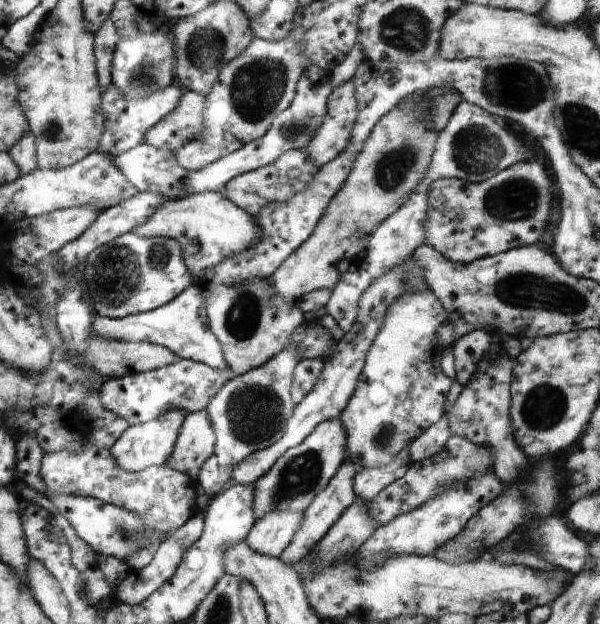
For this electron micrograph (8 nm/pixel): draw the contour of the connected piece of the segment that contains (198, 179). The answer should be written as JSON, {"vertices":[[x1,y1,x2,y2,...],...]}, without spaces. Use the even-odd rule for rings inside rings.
{"vertices":[[320,65,307,67,307,71,300,76,298,90,295,92,290,107,276,117,274,123,268,128,266,135,260,140,251,141,250,144,244,145,238,152,231,153,226,157,220,157,218,161,214,161,212,165,206,165,204,169,188,171,186,177,184,177,184,185,186,185,188,194,220,192,224,185,230,183,232,179,240,174,274,163,286,152,305,150,311,144,311,141,315,139,316,132,319,131,320,125,323,124,329,112,328,101,331,100,331,93,334,91,330,79,331,75,331,70,320,69]]}

